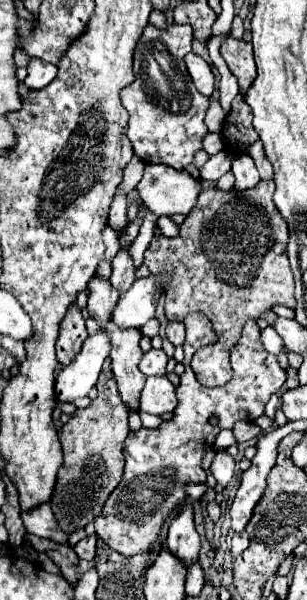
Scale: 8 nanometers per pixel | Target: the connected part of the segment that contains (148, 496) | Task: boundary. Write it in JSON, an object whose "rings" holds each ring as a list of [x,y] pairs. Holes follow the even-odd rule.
{"rings":[[[191,313],[183,323],[187,327],[187,339],[183,343],[185,373],[181,375],[181,383],[177,387],[179,405],[175,407],[173,417],[169,421],[163,421],[157,429],[151,431],[141,427],[127,435],[123,479],[105,501],[101,515],[95,519],[95,531],[99,539],[127,557],[151,549],[151,543],[159,539],[167,517],[187,505],[187,485],[205,483],[205,469],[201,467],[201,461],[207,451],[219,451],[215,447],[219,431],[231,429],[237,421],[253,423],[257,417],[261,417],[265,413],[269,397],[277,393],[287,379],[287,373],[285,369],[281,369],[277,357],[263,349],[257,323],[247,321],[239,343],[231,351],[233,381],[229,381],[225,387],[203,387],[193,375],[189,363],[193,353],[203,345],[215,343],[217,335],[211,321],[203,313]],[[211,415],[219,417],[217,427],[209,425]]]}

